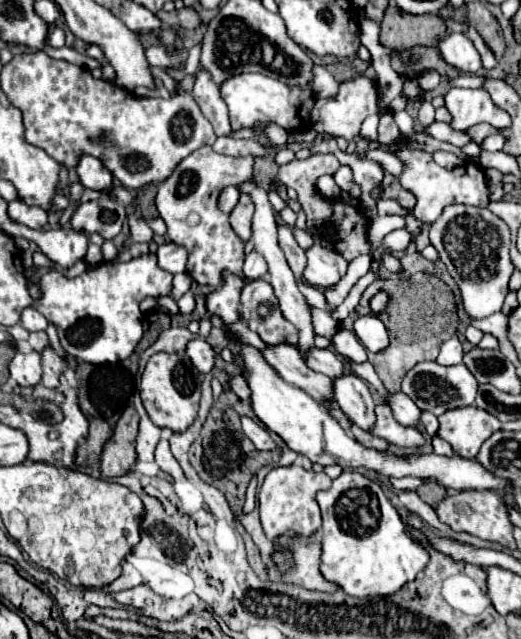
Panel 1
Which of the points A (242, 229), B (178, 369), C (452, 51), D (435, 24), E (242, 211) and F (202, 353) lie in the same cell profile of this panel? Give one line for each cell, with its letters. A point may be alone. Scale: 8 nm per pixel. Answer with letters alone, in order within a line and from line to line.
A E
B
C
D
F

